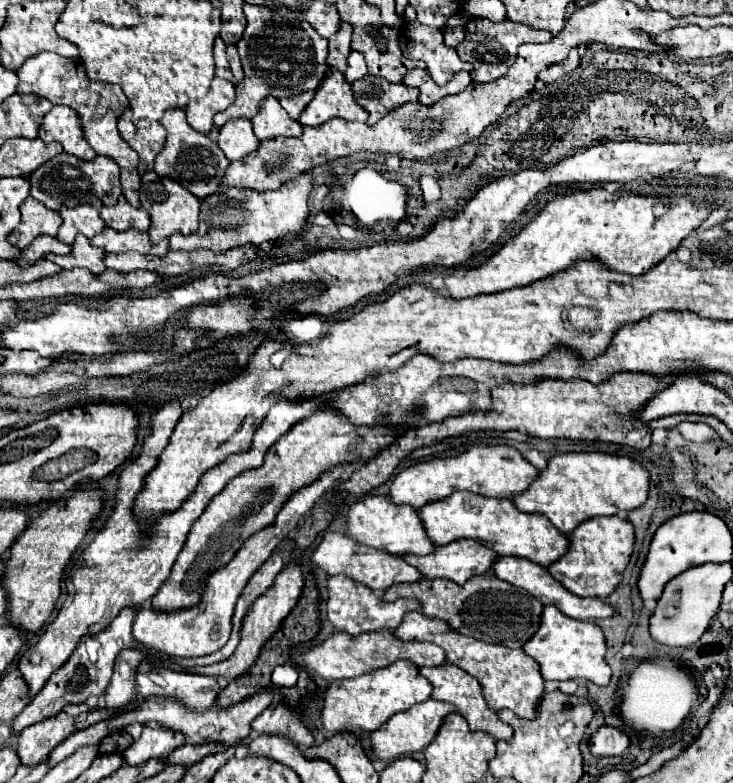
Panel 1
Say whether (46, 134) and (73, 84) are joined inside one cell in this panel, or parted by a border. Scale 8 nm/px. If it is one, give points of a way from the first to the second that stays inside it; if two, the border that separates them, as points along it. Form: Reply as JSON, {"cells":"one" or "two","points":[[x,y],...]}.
{"cells":"two","points":[[53,106],[65,105],[78,114],[84,139],[86,139],[97,154]]}

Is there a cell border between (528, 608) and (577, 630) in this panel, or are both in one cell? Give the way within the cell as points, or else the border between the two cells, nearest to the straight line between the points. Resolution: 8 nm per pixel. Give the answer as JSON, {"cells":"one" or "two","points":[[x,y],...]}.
{"cells":"two","points":[[523,648],[524,645],[528,641],[530,641],[530,639],[535,635],[535,632],[538,632],[539,624],[541,623],[543,608],[545,606]]}

